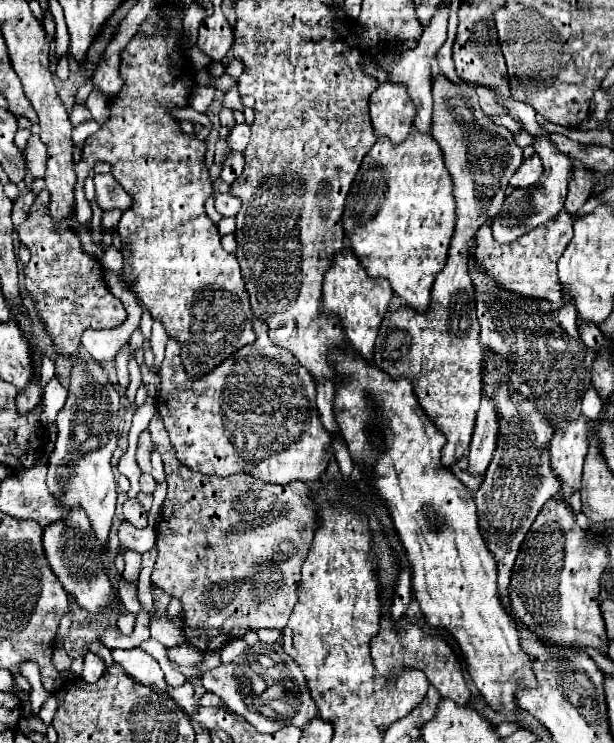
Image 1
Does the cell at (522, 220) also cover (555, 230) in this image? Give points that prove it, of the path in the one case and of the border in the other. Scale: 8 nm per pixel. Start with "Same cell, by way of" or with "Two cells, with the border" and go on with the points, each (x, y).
Two cells, with the border (489, 222), (494, 239), (498, 243), (508, 244), (524, 235), (524, 233), (557, 219), (558, 215), (561, 215), (561, 212), (564, 210)

